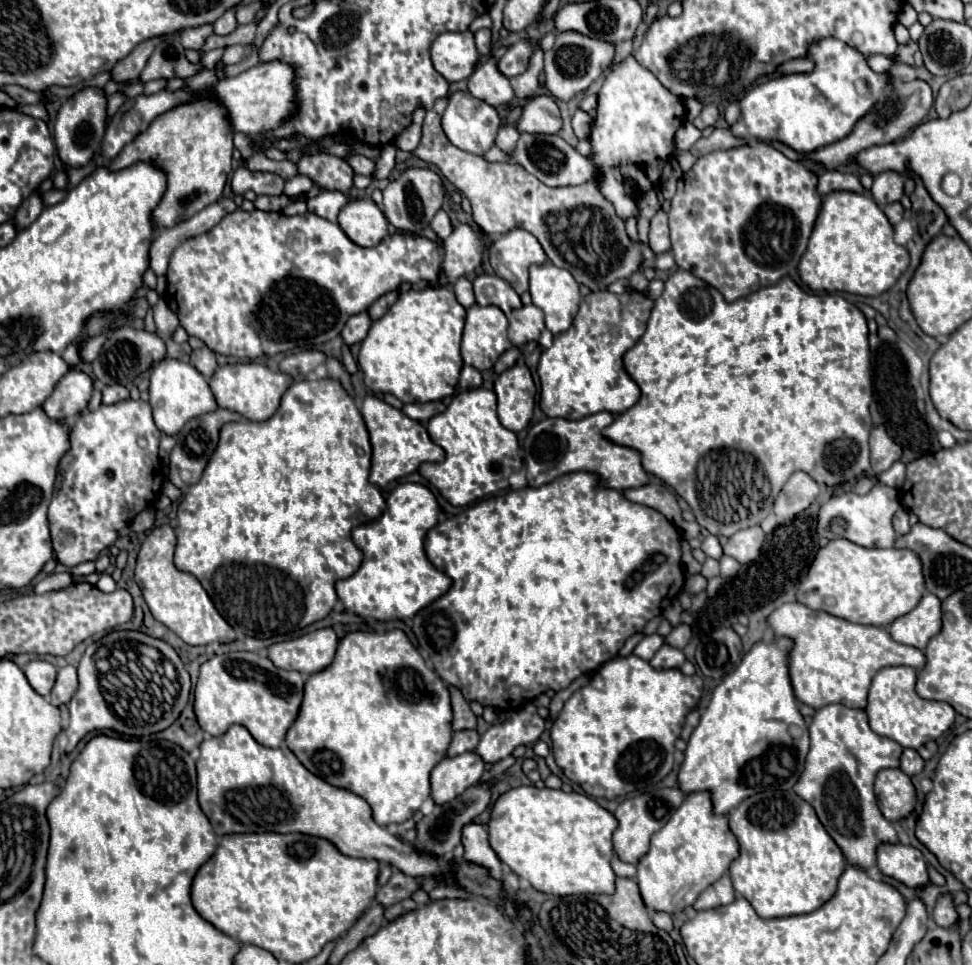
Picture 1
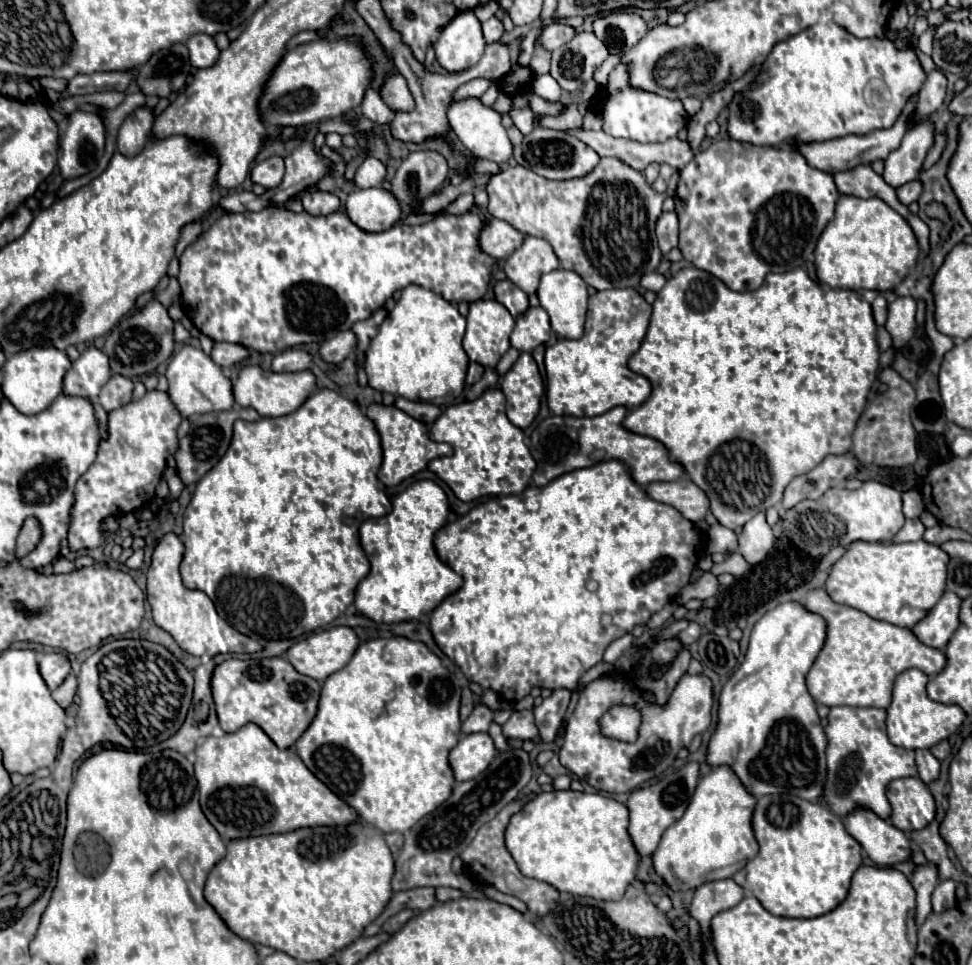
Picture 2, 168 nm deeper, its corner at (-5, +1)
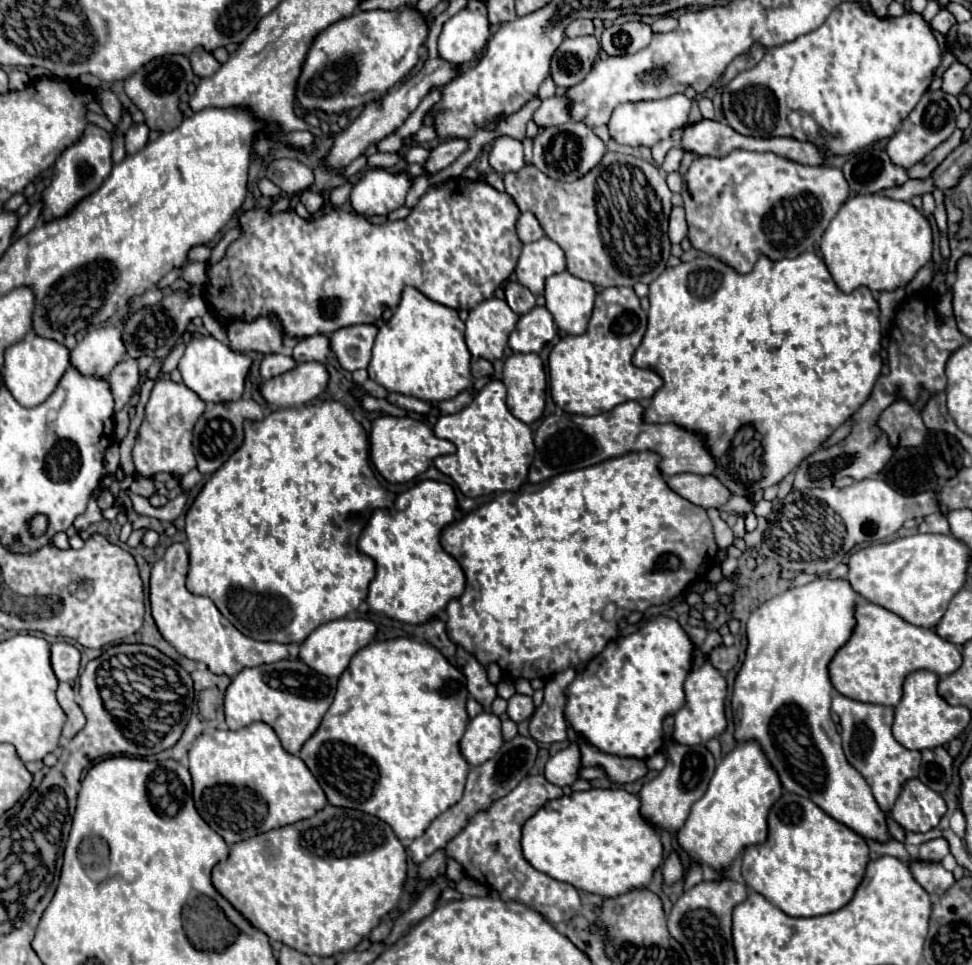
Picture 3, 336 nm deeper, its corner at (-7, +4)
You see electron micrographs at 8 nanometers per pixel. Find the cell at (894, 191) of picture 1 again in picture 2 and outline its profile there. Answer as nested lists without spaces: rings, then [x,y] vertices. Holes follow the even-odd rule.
[[[920,121],[908,127],[902,145],[894,153],[890,153],[890,157],[884,161],[884,175],[882,175],[884,181],[894,189],[910,181],[916,181],[932,143],[934,133],[928,121]]]

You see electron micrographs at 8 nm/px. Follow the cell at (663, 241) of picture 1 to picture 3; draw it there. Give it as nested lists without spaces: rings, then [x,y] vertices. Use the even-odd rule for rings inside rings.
[[[672,208],[670,214],[670,228],[668,228],[668,236],[672,244],[680,244],[688,234],[688,224],[684,218],[684,208]]]

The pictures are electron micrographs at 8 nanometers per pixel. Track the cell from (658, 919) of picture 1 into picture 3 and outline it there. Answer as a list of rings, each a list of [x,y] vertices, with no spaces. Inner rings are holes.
[[[670,852],[670,856],[666,858],[666,862],[662,866],[662,874],[664,874],[666,884],[674,884],[684,876],[684,868],[682,868],[678,852]]]

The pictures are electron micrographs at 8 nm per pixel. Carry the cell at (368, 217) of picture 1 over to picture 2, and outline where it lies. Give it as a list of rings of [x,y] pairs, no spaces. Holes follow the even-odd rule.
[[[380,187],[356,189],[346,199],[346,213],[366,233],[388,231],[400,219],[400,205],[390,191]]]

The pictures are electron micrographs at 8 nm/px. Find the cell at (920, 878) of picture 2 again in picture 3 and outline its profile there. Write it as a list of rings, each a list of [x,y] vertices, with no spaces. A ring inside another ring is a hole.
[[[934,838],[934,840],[928,840],[928,842],[920,844],[918,858],[928,860],[928,862],[940,862],[948,852],[950,852],[948,842],[944,838]]]

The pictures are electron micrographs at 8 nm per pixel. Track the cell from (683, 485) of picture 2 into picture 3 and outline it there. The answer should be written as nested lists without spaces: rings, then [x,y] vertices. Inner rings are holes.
[[[676,474],[666,478],[668,486],[678,492],[682,498],[698,504],[702,508],[720,508],[732,496],[730,490],[716,476],[698,476],[698,474]]]

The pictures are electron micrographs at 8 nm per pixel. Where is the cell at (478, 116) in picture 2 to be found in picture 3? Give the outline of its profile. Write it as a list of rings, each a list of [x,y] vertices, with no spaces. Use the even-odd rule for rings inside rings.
[[[500,136],[490,150],[490,166],[498,174],[508,174],[508,172],[518,172],[526,166],[524,162],[524,148],[520,140]]]

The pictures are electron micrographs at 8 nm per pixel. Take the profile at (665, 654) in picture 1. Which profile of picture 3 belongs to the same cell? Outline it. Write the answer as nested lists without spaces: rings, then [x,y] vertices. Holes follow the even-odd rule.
[[[670,714],[664,720],[664,742],[660,748],[660,752],[666,756],[666,766],[658,774],[658,778],[650,780],[640,790],[642,816],[646,820],[650,820],[654,826],[668,830],[670,834],[674,834],[676,830],[682,828],[682,824],[688,818],[692,802],[696,802],[698,798],[704,796],[708,782],[716,770],[716,760],[704,744],[702,744],[702,748],[688,748],[688,746],[682,746],[672,740],[672,722],[674,722],[674,716]]]

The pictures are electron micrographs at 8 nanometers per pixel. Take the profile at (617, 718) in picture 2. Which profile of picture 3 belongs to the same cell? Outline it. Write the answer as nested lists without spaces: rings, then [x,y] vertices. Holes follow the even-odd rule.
[[[658,616],[648,620],[640,630],[620,636],[594,656],[582,674],[566,686],[566,706],[564,718],[566,724],[590,746],[598,748],[604,754],[614,754],[622,758],[640,758],[646,760],[660,750],[662,744],[662,722],[668,714],[676,714],[684,704],[684,680],[692,668],[694,644],[680,626],[678,620],[668,616]]]

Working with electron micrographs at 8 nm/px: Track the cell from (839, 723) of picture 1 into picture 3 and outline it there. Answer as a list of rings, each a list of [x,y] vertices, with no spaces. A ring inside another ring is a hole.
[[[834,694],[832,710],[840,718],[840,728],[842,728],[840,736],[842,736],[842,746],[844,746],[846,758],[868,780],[868,786],[872,788],[872,794],[874,794],[878,806],[884,812],[890,812],[902,790],[902,784],[908,782],[910,778],[918,776],[920,752],[912,752],[894,740],[892,730],[890,730],[892,722],[894,722],[892,706],[866,704],[866,702],[846,698],[842,694]],[[862,748],[864,748],[864,754],[862,754]]]

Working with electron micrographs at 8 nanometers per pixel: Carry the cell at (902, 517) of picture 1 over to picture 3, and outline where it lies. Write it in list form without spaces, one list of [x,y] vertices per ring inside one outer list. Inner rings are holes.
[[[936,512],[924,518],[924,522],[918,526],[920,532],[938,532],[938,534],[948,534],[950,526],[948,526],[948,518],[944,512]]]

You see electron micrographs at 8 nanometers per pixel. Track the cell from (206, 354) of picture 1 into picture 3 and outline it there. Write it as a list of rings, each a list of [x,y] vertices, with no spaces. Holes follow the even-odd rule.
[[[258,316],[252,322],[228,322],[228,344],[232,350],[248,350],[268,356],[282,352],[282,340],[284,328],[276,316]]]

